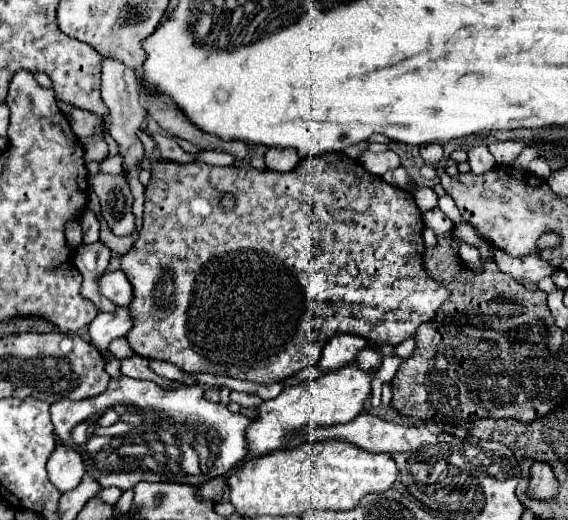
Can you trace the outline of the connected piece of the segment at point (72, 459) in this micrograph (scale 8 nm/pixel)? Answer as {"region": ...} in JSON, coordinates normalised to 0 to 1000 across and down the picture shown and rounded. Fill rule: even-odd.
{"region":[[[100,854],[90,881],[83,885],[83,912],[100,942],[129,942],[150,912],[143,873],[114,854]]]}

